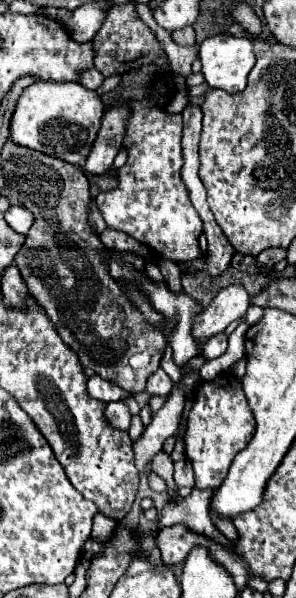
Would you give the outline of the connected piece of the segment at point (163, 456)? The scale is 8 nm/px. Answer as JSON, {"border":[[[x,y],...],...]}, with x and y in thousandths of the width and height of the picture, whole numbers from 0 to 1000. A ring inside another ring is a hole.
{"border":[[[541,756],[541,759],[514,769],[514,789],[534,793],[541,799],[554,799],[561,809],[568,809],[568,826],[574,826],[574,829],[595,829],[595,813],[588,813],[588,803],[581,803],[588,773],[581,773],[581,766],[574,766],[561,756]]]}

